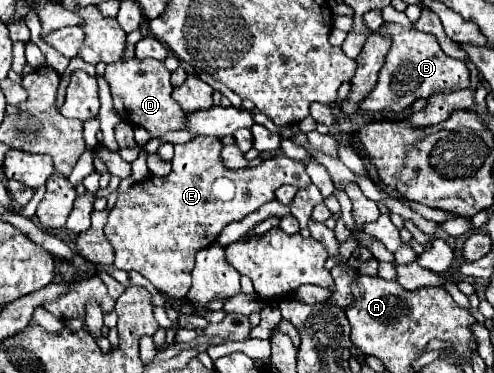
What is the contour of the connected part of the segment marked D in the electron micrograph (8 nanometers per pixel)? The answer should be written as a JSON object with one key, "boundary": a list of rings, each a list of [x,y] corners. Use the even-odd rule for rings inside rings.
{"boundary":[[[151,58],[119,60],[107,66],[105,80],[111,88],[115,110],[123,118],[123,122],[143,126],[151,136],[161,136],[165,132],[181,130],[185,126],[185,112],[171,96],[173,86],[169,82],[169,70],[163,66],[163,62]]]}

